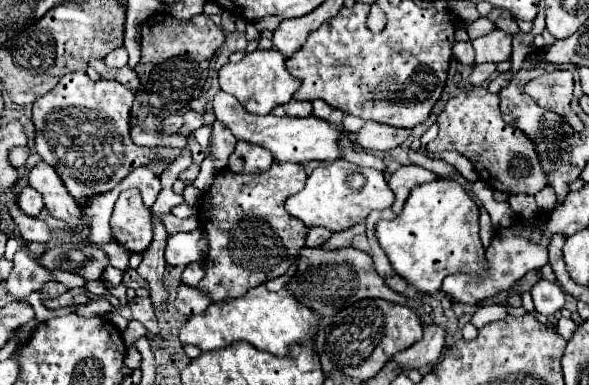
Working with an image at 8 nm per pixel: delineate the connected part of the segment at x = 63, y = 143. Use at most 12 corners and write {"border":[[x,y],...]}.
{"border":[[71,72],[33,104],[35,150],[79,206],[161,160],[135,94]]}

